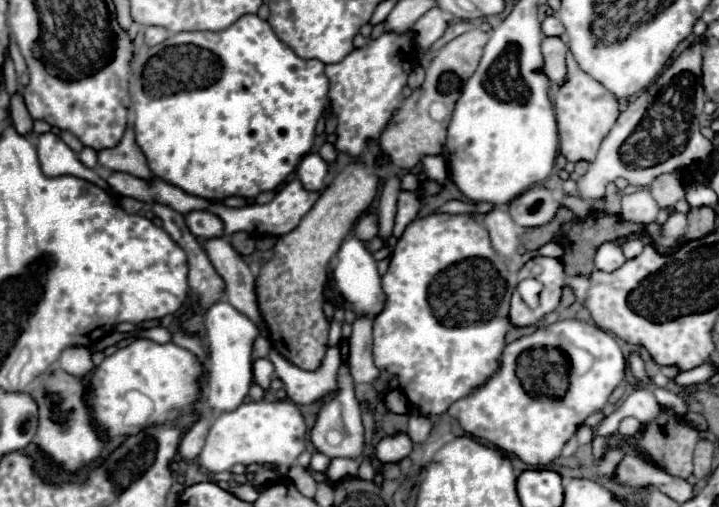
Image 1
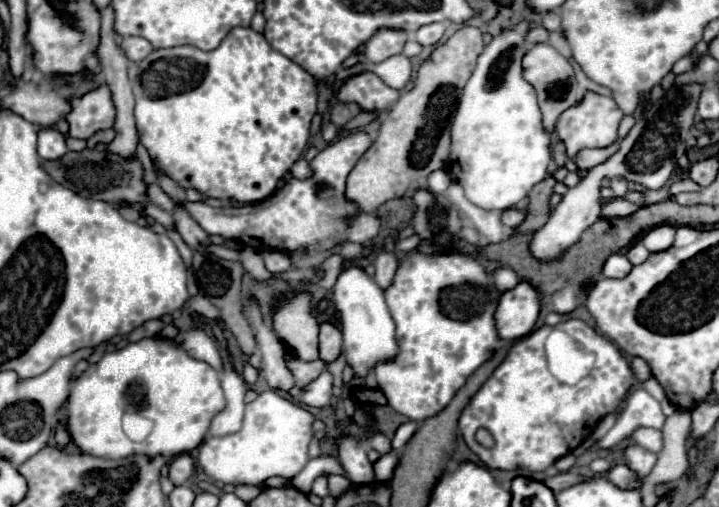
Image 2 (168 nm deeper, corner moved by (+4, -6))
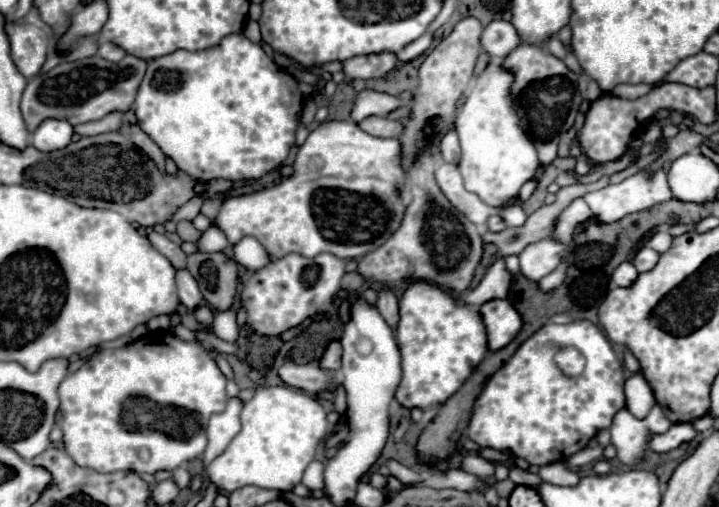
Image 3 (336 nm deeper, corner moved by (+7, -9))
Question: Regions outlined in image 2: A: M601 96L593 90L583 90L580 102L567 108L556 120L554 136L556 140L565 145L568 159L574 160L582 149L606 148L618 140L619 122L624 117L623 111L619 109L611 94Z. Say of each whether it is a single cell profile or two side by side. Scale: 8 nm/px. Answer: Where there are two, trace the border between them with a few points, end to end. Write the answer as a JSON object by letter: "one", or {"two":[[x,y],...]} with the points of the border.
{"A":"one"}

